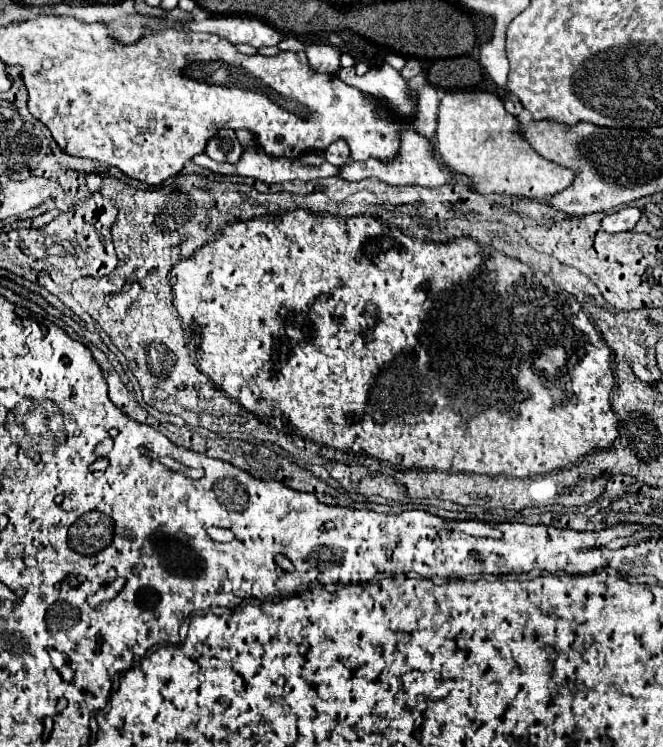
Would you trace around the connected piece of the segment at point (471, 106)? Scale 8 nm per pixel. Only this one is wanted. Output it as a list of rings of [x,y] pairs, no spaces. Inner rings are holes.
[[[448,90],[439,104],[437,152],[445,166],[469,180],[469,188],[479,194],[505,194],[545,202],[569,188],[577,172],[541,158],[523,138],[521,124],[503,108],[495,93]]]

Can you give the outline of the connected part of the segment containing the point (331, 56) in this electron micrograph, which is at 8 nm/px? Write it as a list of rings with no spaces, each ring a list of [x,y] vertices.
[[[311,44],[311,46],[307,46],[305,52],[307,52],[307,58],[311,60],[311,66],[315,70],[319,70],[321,64],[329,64],[329,70],[319,70],[319,72],[331,72],[331,74],[335,74],[339,70],[339,58],[341,58],[341,54],[335,48],[325,46],[325,44]]]

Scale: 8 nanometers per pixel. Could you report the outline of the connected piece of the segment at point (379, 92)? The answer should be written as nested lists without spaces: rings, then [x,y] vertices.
[[[389,64],[371,68],[363,76],[359,76],[355,72],[355,68],[343,68],[343,70],[339,70],[339,78],[345,80],[345,84],[349,84],[349,86],[361,88],[367,94],[371,94],[379,100],[385,100],[387,104],[391,104],[391,108],[399,108],[399,112],[403,112],[405,118],[415,114],[417,102],[409,98],[407,82]]]

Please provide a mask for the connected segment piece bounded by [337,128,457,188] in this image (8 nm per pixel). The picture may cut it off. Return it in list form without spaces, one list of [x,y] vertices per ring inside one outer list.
[[[405,128],[401,132],[401,150],[399,150],[399,158],[395,158],[395,162],[391,164],[381,164],[379,160],[367,160],[367,162],[347,162],[339,168],[339,178],[349,180],[349,182],[359,182],[363,178],[379,178],[387,184],[393,186],[405,186],[405,184],[417,184],[417,186],[441,186],[441,184],[449,184],[453,182],[457,176],[451,176],[451,172],[447,172],[447,168],[439,168],[437,156],[429,144],[427,138],[411,132],[409,128]]]

